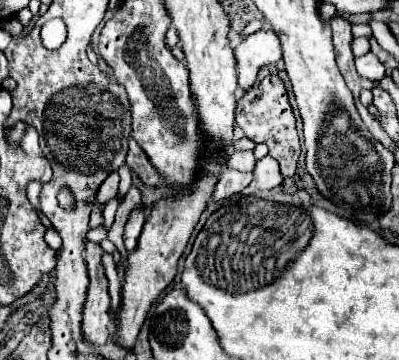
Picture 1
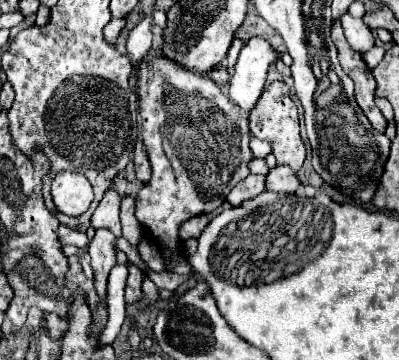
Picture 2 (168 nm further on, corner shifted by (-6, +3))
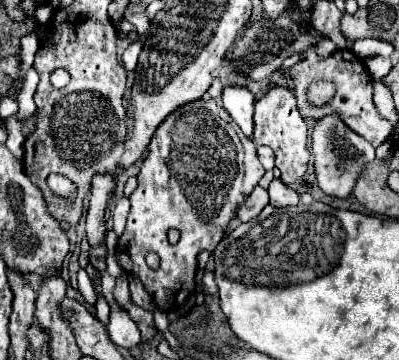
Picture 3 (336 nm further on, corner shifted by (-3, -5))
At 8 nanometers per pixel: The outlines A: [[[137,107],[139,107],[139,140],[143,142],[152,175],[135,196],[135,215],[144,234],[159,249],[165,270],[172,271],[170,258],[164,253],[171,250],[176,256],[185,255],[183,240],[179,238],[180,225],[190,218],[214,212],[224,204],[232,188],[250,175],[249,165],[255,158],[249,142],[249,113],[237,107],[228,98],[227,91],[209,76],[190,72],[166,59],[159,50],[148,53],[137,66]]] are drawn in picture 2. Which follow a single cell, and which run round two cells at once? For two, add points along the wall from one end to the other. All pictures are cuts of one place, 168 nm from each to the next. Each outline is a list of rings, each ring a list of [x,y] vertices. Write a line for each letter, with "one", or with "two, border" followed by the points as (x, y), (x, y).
A: one

